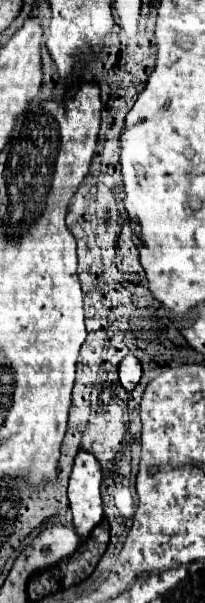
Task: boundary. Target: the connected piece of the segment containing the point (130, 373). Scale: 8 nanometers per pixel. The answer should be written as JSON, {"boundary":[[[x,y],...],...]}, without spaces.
{"boundary":[[[130,353],[126,355],[120,365],[118,365],[118,373],[120,373],[120,385],[126,389],[126,391],[132,391],[140,377],[142,377],[142,367],[140,367],[140,361]]]}

